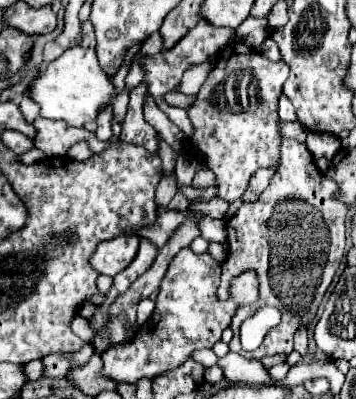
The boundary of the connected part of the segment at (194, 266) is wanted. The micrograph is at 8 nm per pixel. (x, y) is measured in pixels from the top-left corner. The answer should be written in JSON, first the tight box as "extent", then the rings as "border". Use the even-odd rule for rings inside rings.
{"extent":[102,247,238,383],"border":[[[188,247],[178,251],[166,271],[166,277],[162,279],[152,317],[138,329],[132,343],[124,347],[110,347],[102,353],[102,373],[116,383],[138,383],[142,377],[154,379],[160,373],[182,365],[196,349],[210,349],[221,340],[223,330],[230,327],[238,308],[234,307],[230,297],[225,301],[216,297],[218,283],[220,265],[208,251],[200,255]]]}

